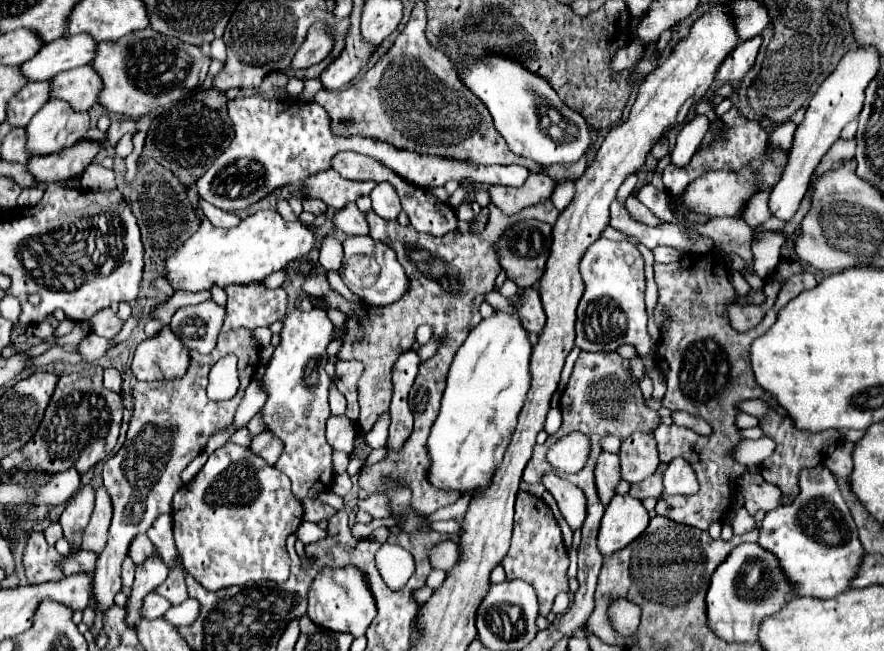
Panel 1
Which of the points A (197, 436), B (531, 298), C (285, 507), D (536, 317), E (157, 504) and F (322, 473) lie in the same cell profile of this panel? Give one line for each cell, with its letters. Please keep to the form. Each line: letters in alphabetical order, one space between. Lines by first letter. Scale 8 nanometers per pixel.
A E
B D
C
F

